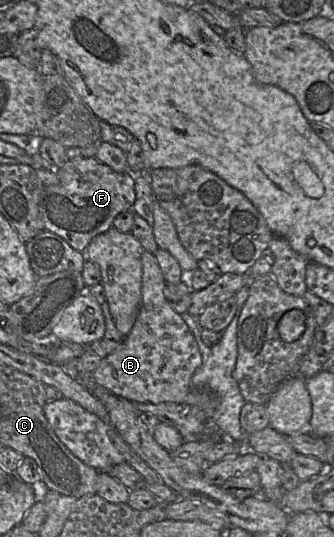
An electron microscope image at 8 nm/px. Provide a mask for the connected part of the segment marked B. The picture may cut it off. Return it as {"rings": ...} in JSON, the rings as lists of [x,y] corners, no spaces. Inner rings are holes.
{"rings":[[[143,251],[141,307],[136,321],[119,346],[106,357],[102,358],[98,367],[91,374],[91,379],[99,386],[119,398],[134,403],[159,404],[164,402],[185,403],[191,390],[191,378],[201,366],[202,356],[198,344],[182,316],[175,312],[165,297],[165,281],[160,266],[153,253]]]}

